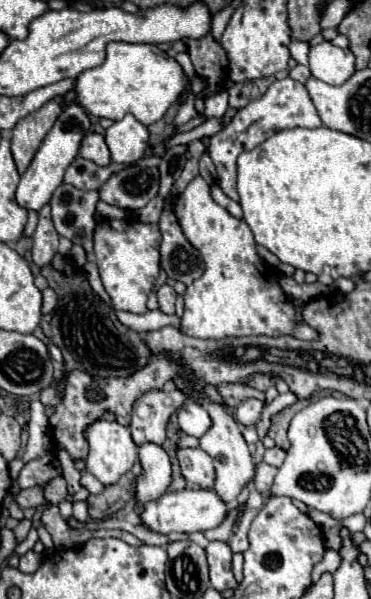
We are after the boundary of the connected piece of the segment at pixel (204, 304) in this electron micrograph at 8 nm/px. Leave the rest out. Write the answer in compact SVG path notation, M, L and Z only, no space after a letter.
M195 177L177 197L173 211L189 243L201 253L205 273L191 283L185 293L185 313L181 331L191 337L219 340L219 335L291 335L297 339L317 339L317 331L307 323L295 325L293 301L279 287L279 273L267 269L257 255L257 243L243 219L233 217L227 209L211 199L209 185L203 177Z

